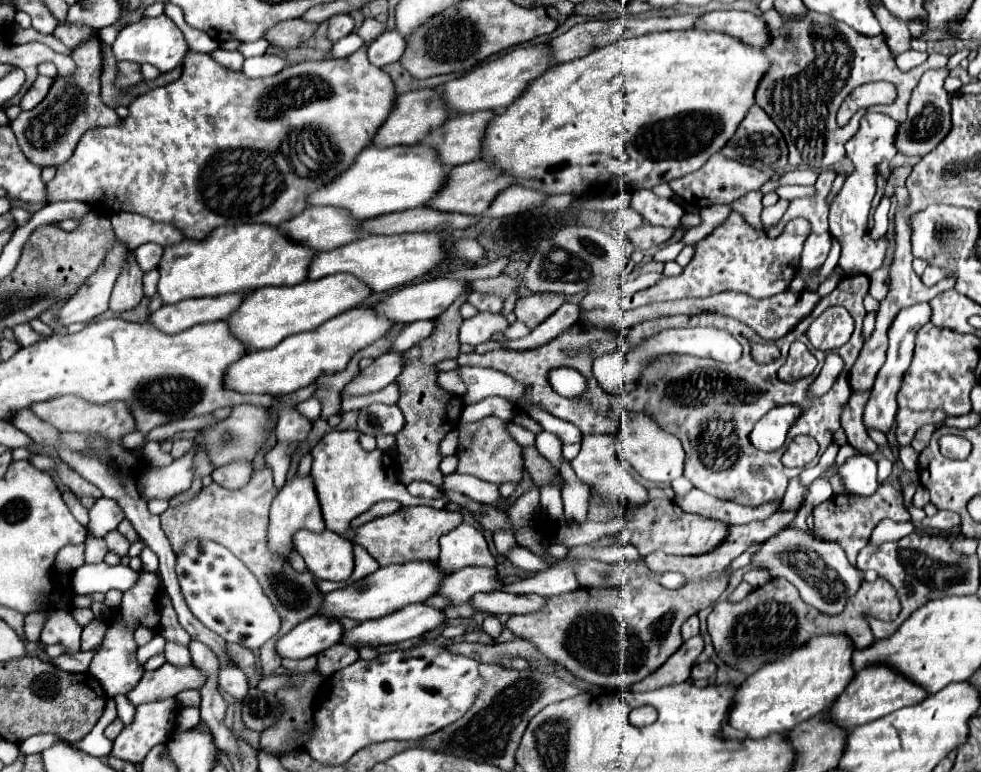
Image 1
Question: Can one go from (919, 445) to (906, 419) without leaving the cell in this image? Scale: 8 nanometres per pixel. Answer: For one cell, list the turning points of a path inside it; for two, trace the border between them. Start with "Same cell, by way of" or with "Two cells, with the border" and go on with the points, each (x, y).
Two cells, with the border (911, 444), (913, 437), (916, 435), (916, 432), (918, 432), (918, 430), (922, 428), (922, 426), (928, 424), (937, 425)

